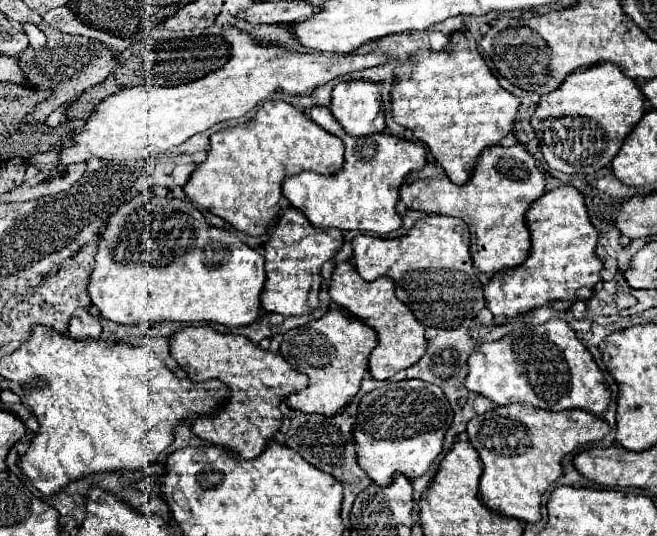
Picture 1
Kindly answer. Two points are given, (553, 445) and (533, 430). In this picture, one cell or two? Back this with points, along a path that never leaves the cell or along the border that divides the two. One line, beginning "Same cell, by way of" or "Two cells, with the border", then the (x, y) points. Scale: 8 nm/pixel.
Same cell, by way of (543, 439)

